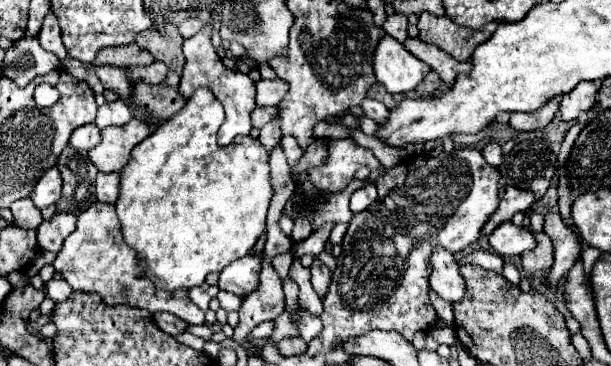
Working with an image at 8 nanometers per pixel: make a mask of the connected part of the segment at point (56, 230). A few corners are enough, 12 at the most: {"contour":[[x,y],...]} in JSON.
{"contour":[[58,212],[38,226],[42,250],[60,252],[76,216]]}

